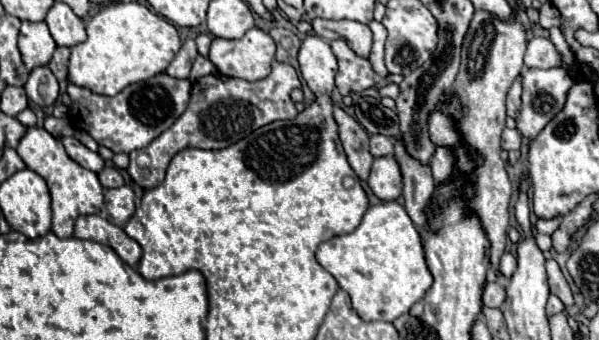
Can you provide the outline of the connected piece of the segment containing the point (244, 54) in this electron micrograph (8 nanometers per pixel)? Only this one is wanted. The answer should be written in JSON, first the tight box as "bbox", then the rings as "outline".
{"bbox":[209,27,275,81],"outline":[[[259,27],[249,29],[241,39],[215,37],[209,59],[227,77],[259,81],[271,71],[271,61],[275,59],[275,41]]]}

